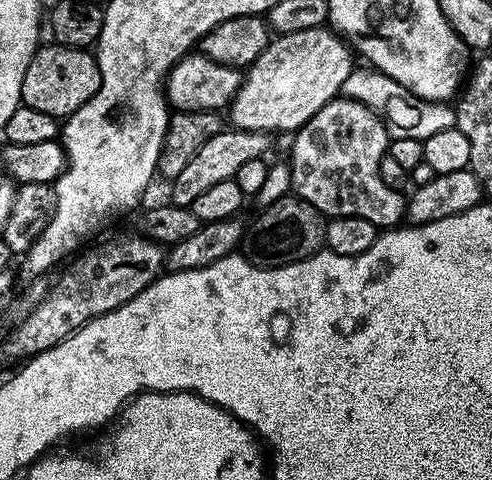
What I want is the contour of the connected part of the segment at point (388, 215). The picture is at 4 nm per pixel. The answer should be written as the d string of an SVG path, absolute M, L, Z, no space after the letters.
M341 94L297 128L291 140L291 191L325 217L366 218L377 230L395 229L405 219L405 197L386 186L380 173L382 158L390 152L390 129L373 108Z

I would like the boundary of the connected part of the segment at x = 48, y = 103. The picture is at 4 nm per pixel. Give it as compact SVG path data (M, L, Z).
M65 44L37 47L32 55L26 78L22 78L23 107L42 110L57 118L67 118L77 112L81 106L100 89L100 67L95 55L82 48L67 48Z

